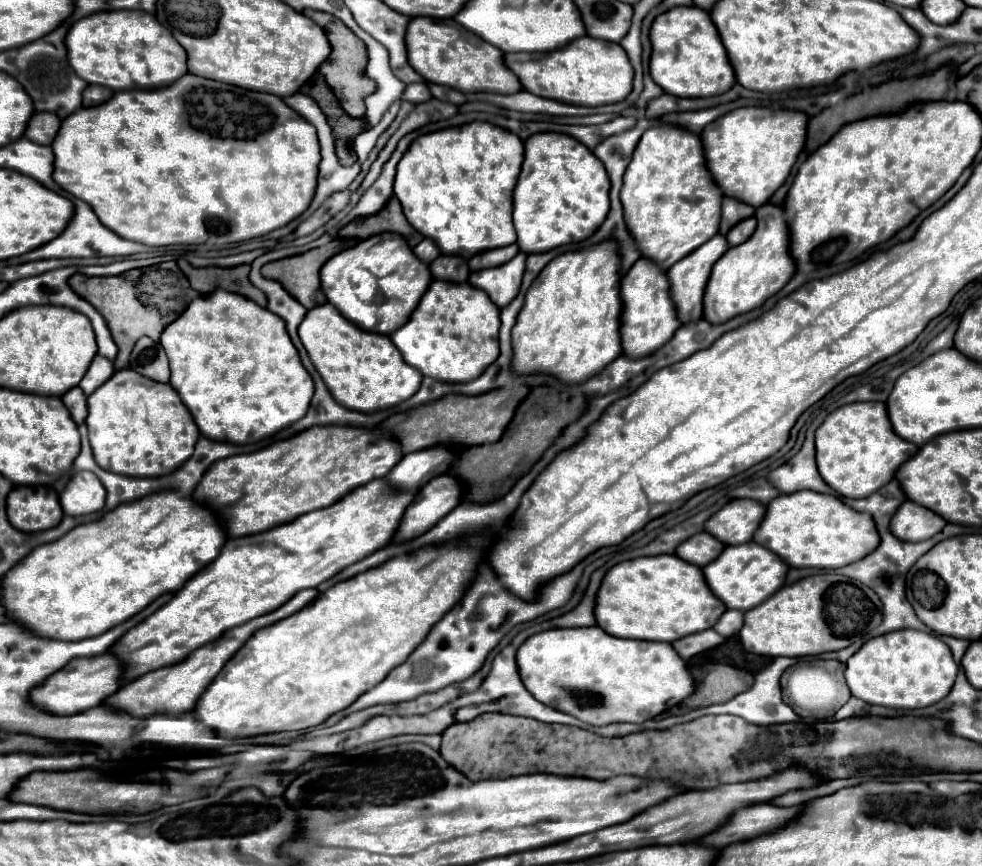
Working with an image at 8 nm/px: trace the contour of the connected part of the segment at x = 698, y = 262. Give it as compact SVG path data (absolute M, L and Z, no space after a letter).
M722 233L714 235L710 241L706 241L704 245L700 245L698 249L694 249L694 253L686 255L682 261L678 261L678 265L672 265L668 269L668 279L670 279L670 291L672 291L672 299L676 303L676 311L678 311L678 319L682 323L690 323L690 321L698 321L702 317L702 299L704 299L704 289L710 277L710 271L714 267L714 263L728 251L728 241Z

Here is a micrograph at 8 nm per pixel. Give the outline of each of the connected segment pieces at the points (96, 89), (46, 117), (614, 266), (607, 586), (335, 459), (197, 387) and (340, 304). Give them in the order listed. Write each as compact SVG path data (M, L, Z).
M88 85L86 91L84 91L84 101L82 105L84 107L90 107L90 105L98 105L98 103L104 103L108 101L108 97L112 97L112 89L108 87L102 87L102 85Z
M34 113L28 121L28 127L26 127L26 137L34 143L40 143L40 145L50 145L56 137L60 129L60 119L54 117L54 113Z
M614 239L554 257L534 279L512 329L514 373L550 373L564 383L580 383L622 353L618 345L620 255Z
M676 555L638 557L614 565L604 575L594 605L596 625L608 635L644 641L664 639L666 643L710 629L724 611L722 601L708 591L702 571Z
M318 425L318 429L306 429L306 433L276 441L254 453L214 463L198 483L194 497L212 507L220 517L224 515L228 537L244 537L332 505L356 487L386 477L402 457L402 443L386 437L380 429Z
M218 289L210 295L196 297L182 317L164 329L160 343L170 357L170 385L180 393L200 433L208 439L240 445L256 443L306 415L314 395L314 381L292 345L284 321L242 295Z
M378 233L330 257L322 267L322 291L340 313L360 329L392 335L416 309L432 283L428 263L420 261L398 233Z

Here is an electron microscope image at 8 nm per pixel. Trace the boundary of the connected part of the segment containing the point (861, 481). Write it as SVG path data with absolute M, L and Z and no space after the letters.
M878 401L850 403L832 411L816 429L816 465L820 477L842 497L868 497L894 479L896 469L910 459L918 447L902 441L890 425L886 405Z

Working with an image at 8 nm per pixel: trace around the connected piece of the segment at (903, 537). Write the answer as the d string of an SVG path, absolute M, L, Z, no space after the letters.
M904 501L898 507L898 513L894 513L894 517L890 519L890 531L900 541L908 541L908 543L926 541L936 533L940 533L944 525L946 521L940 515L912 501Z

